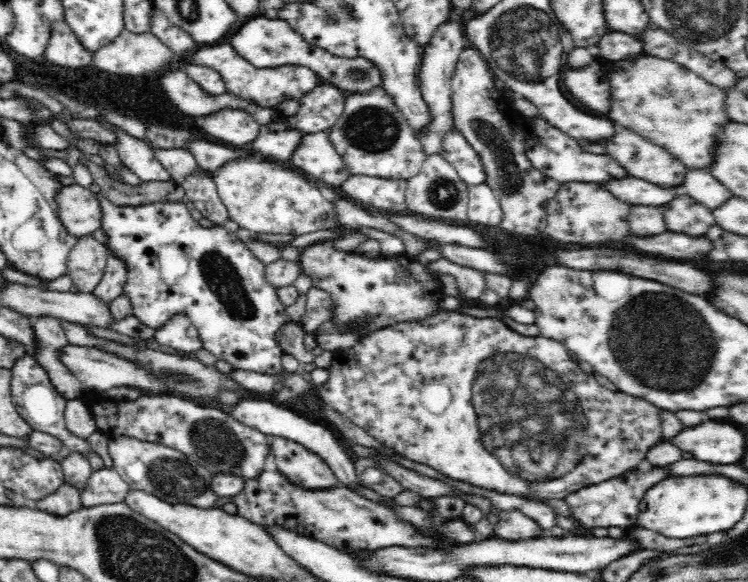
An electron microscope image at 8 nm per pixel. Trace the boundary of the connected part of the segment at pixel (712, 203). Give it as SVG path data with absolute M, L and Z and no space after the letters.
M704 169L686 172L680 194L688 194L690 198L694 198L696 202L704 204L710 210L722 206L726 200L732 198L730 190Z

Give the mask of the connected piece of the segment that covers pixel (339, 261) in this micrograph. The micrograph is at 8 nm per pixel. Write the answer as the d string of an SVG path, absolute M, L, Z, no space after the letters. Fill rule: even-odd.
M322 242L303 248L298 261L304 276L310 277L312 287L330 293L336 307L336 314L315 330L315 340L322 350L330 350L333 353L348 350L359 341L360 337L366 336L374 329L381 329L400 321L424 320L440 310L438 302L444 292L436 273L432 273L427 265L422 265L418 259L409 257L407 254L398 257L371 258L356 251L332 248L331 242ZM352 323L360 323L360 330L351 328Z

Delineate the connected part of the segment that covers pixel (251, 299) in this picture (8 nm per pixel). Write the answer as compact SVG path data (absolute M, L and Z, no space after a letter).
M100 193L95 196L102 207L101 229L108 235L109 253L126 261L128 274L123 292L130 297L133 314L141 322L159 329L174 314L185 314L196 325L203 348L232 364L234 370L275 375L283 369L281 358L284 352L276 341L276 332L289 322L287 306L278 298L277 288L266 280L266 265L254 257L236 233L227 232L222 225L200 225L191 206L182 201L118 206Z

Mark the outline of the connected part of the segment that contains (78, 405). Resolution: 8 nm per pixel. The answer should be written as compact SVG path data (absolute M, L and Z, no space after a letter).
M87 395L67 400L64 418L67 430L78 438L84 438L84 441L98 431L89 409Z

